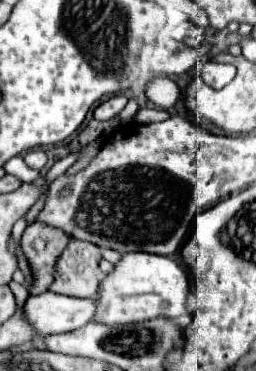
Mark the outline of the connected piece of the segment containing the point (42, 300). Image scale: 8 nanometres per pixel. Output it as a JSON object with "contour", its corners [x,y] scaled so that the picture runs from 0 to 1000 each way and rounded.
{"contour":[[[215,787],[113,798],[90,825],[98,863],[145,900],[246,900],[332,879],[363,841],[371,809],[277,803]]]}

